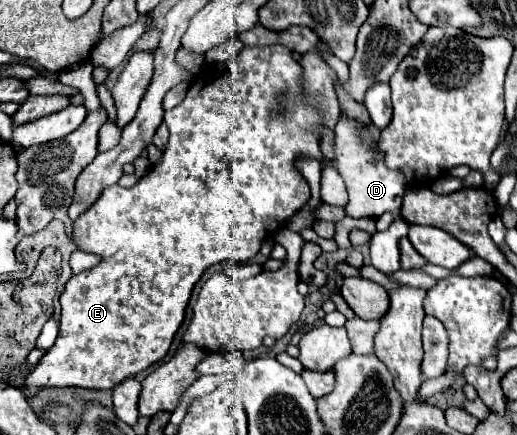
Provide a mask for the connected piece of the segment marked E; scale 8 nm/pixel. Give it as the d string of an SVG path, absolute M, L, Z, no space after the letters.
M243 46L237 58L225 64L222 72L214 67L214 77L212 71L198 77L185 100L165 112L171 138L161 160L135 186L105 188L99 200L73 222L77 248L99 254L101 264L65 284L59 298L59 336L25 380L31 394L41 386L113 388L163 360L201 274L217 262L251 260L261 242L281 230L309 202L309 182L297 170L297 162L301 158L323 162L321 128L325 124L321 108L305 102L301 64L293 58L291 48L279 46Z

